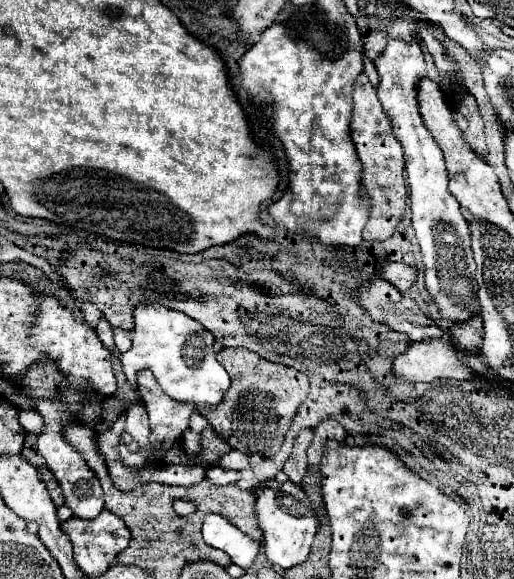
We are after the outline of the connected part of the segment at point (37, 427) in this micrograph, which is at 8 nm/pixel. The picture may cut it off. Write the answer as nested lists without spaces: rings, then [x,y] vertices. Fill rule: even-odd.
[[[21,410],[19,422],[27,432],[33,432],[33,434],[39,434],[43,430],[43,416],[39,416],[39,412],[35,410]]]

